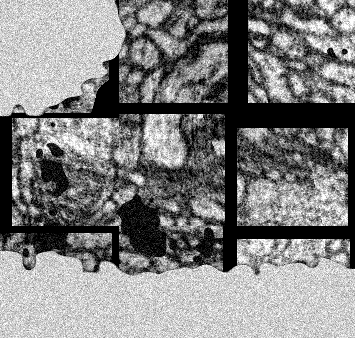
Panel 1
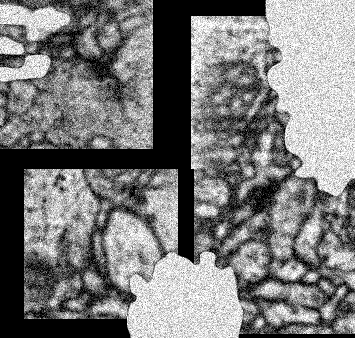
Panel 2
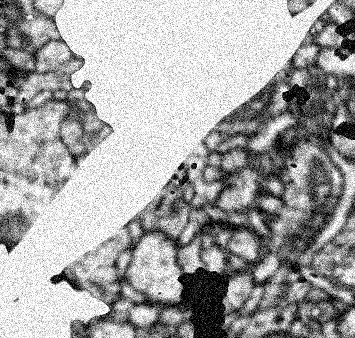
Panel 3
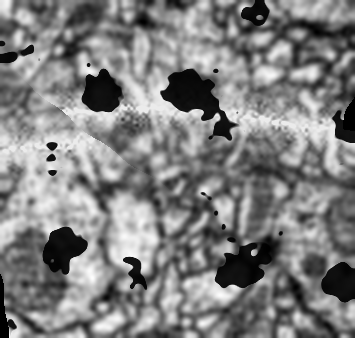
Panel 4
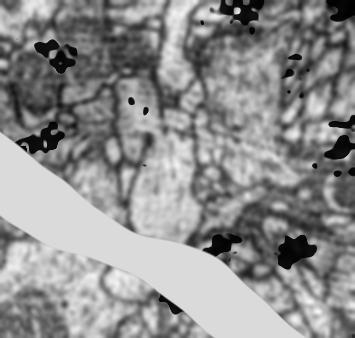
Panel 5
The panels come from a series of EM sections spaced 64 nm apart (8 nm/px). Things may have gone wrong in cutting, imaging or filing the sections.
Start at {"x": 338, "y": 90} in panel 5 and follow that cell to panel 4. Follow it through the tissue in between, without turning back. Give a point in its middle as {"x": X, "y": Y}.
{"x": 317, "y": 47}

